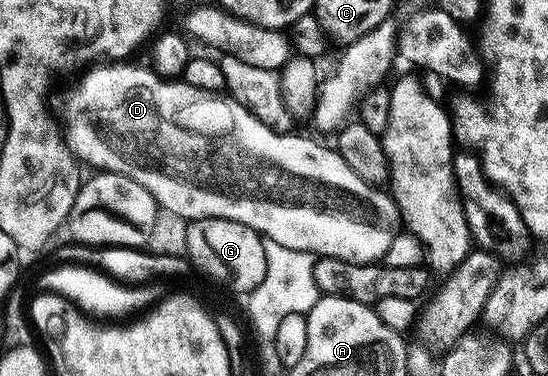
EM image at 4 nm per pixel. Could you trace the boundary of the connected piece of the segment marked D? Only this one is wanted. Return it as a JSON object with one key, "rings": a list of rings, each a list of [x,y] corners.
{"rings":[[[106,62],[101,66],[93,67],[90,70],[92,72],[87,71],[85,73],[87,76],[75,86],[74,93],[71,94],[70,101],[66,104],[64,136],[70,145],[70,151],[83,165],[91,164],[94,170],[124,174],[128,178],[140,182],[140,186],[144,186],[144,190],[148,190],[148,194],[152,194],[152,198],[163,213],[171,212],[172,215],[179,216],[182,222],[203,220],[204,218],[228,218],[232,222],[240,222],[244,226],[256,230],[259,236],[267,240],[280,242],[280,246],[284,246],[288,250],[312,252],[318,258],[330,256],[334,260],[352,262],[356,266],[372,264],[385,257],[392,242],[399,236],[400,225],[403,223],[398,203],[395,202],[389,191],[364,182],[364,178],[360,178],[356,174],[356,170],[352,170],[352,166],[348,166],[348,162],[344,162],[337,147],[330,145],[329,148],[326,144],[317,144],[316,141],[309,140],[306,136],[276,133],[268,126],[264,126],[264,122],[260,122],[260,118],[253,116],[247,108],[240,106],[240,102],[231,100],[222,94],[205,92],[204,89],[192,86],[181,78],[163,80],[154,73],[153,67],[136,68],[132,65],[124,62]]]}

